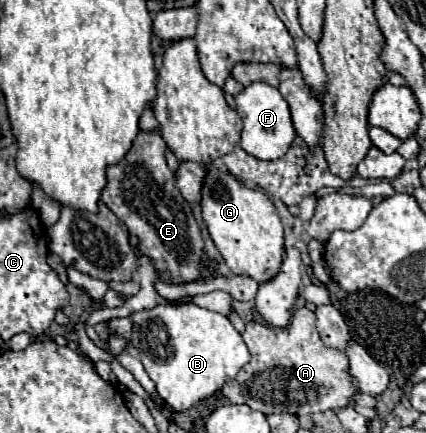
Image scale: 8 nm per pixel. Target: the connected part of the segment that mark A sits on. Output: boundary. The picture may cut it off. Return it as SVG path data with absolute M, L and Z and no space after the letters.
M299 308L291 316L291 324L285 330L265 326L261 322L249 322L243 340L251 352L251 360L241 368L241 372L229 380L223 390L217 394L221 400L229 400L233 404L247 404L253 410L259 410L263 414L273 412L289 412L295 416L303 414L315 414L323 410L339 410L351 404L351 396L359 392L357 382L349 374L349 362L343 352L327 348L315 328L315 314L309 308Z

